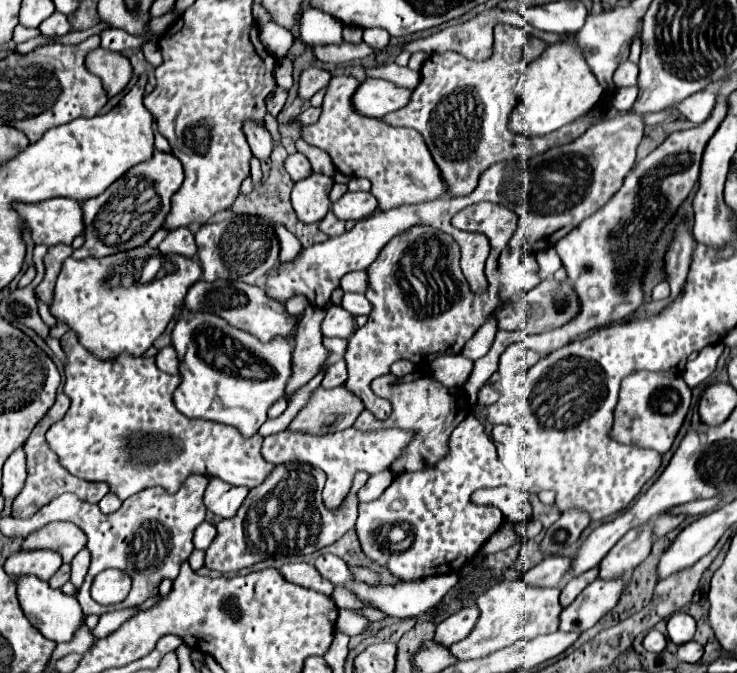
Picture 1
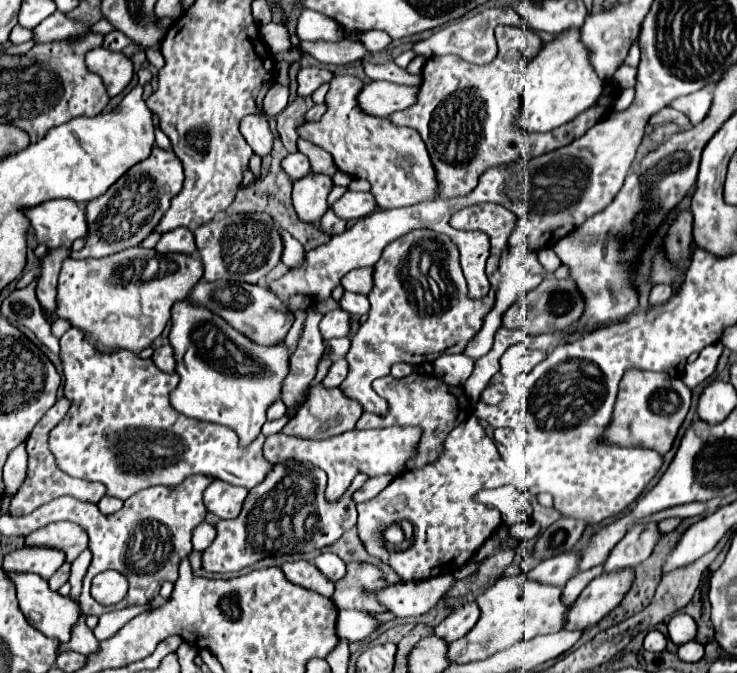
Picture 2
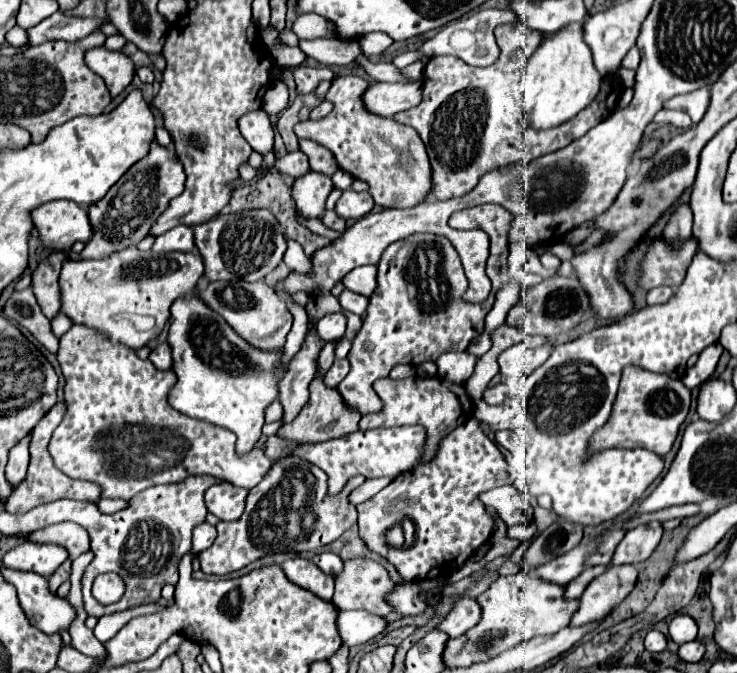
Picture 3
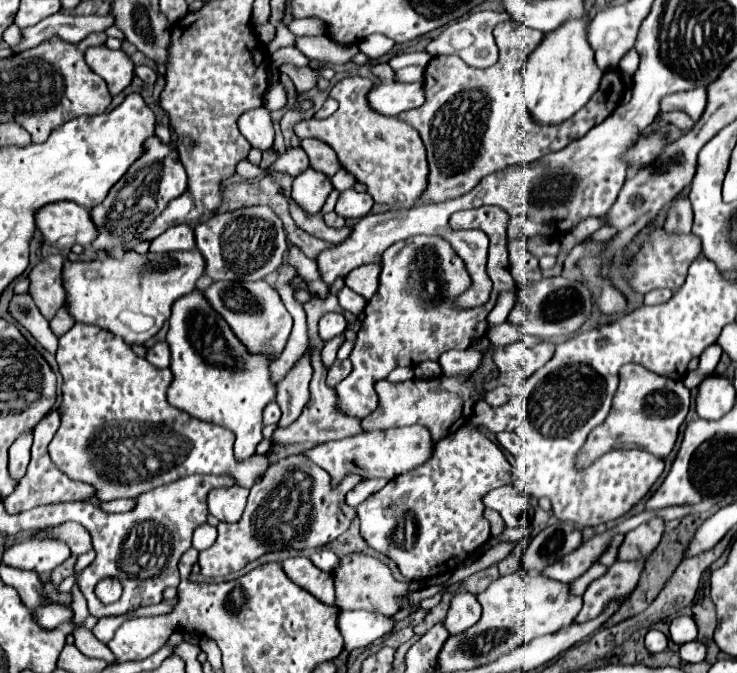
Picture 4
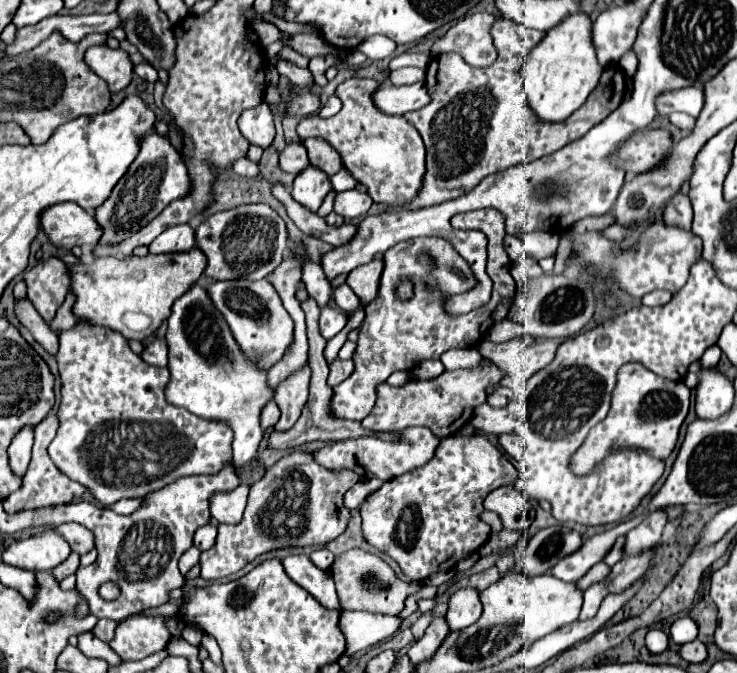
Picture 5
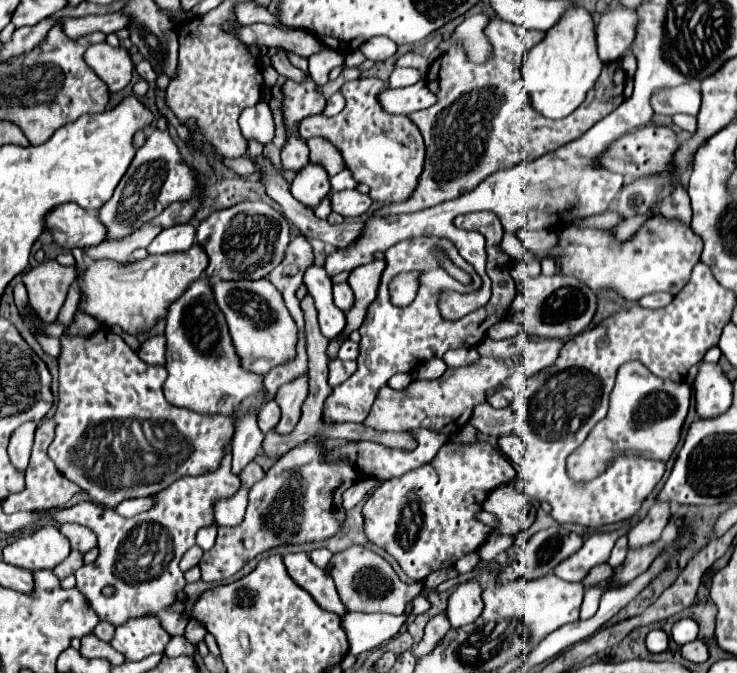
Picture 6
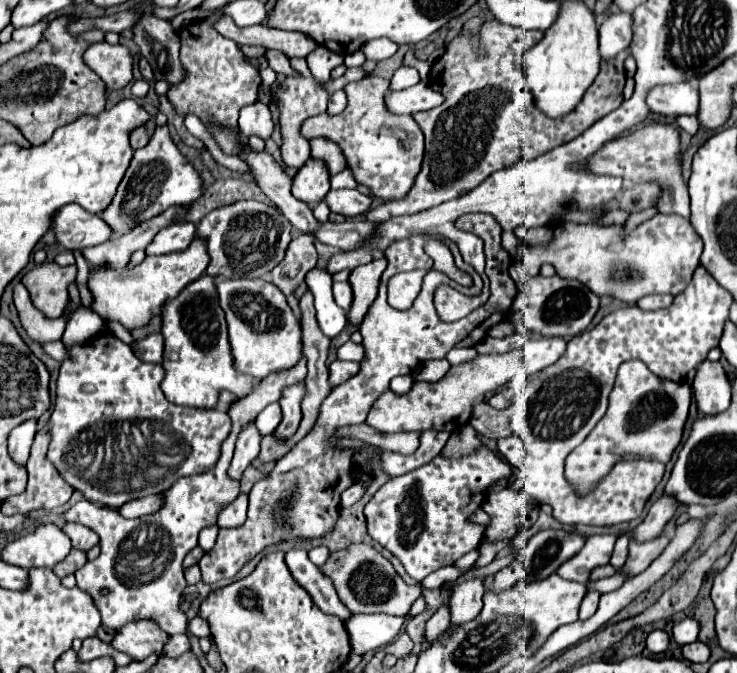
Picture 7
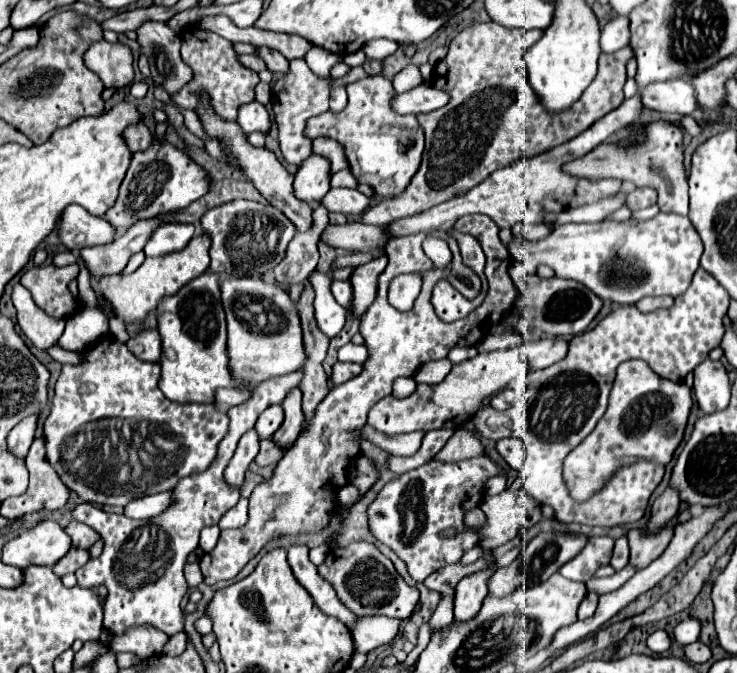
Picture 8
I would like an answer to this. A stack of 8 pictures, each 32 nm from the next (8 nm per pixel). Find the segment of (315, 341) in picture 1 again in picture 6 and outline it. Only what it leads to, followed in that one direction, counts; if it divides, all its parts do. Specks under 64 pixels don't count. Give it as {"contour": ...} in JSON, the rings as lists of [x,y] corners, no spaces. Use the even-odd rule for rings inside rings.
{"contour":[[[302,374],[302,376],[294,378],[292,382],[282,384],[278,388],[276,404],[282,410],[282,418],[274,428],[276,432],[280,432],[280,434],[292,432],[292,428],[300,420],[300,408],[302,408],[306,396],[308,396],[308,374]]]}

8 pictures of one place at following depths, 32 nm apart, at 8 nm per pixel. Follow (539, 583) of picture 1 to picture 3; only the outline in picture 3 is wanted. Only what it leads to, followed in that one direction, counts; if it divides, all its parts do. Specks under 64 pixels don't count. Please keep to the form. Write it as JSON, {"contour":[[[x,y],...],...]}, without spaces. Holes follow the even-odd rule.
{"contour":[[[592,544],[578,546],[562,556],[558,556],[556,560],[550,560],[550,562],[534,568],[534,574],[542,580],[566,586],[572,578],[576,578],[584,570],[584,568],[580,568],[580,564],[584,564],[584,552],[588,552],[588,548],[592,548]]]}

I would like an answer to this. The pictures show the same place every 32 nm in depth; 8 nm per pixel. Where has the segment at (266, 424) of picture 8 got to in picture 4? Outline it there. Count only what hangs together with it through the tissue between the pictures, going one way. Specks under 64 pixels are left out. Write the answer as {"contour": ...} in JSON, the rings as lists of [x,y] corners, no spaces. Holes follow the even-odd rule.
{"contour":[[[270,402],[266,408],[264,408],[264,424],[276,424],[282,416],[282,410],[276,402]]]}

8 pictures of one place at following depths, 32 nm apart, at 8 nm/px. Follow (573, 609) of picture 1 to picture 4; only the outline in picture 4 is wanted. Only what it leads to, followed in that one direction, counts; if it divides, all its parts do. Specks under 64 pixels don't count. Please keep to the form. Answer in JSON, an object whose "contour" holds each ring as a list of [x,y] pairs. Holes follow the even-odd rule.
{"contour":[[[644,560],[614,562],[604,576],[594,580],[586,588],[586,592],[582,596],[582,600],[584,600],[582,610],[578,612],[574,622],[576,624],[588,622],[592,618],[600,616],[612,600],[622,600],[624,596],[628,596],[632,592],[632,588],[636,588],[636,580],[640,578],[642,564],[644,564]]]}

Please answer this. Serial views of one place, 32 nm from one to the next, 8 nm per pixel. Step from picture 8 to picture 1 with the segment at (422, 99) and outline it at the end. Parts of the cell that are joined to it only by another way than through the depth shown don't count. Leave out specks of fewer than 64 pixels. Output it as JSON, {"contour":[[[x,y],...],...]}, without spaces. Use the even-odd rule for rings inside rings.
{"contour":[[[366,78],[352,94],[352,106],[358,114],[382,118],[384,114],[402,108],[408,102],[410,90],[394,86],[382,78]]]}

